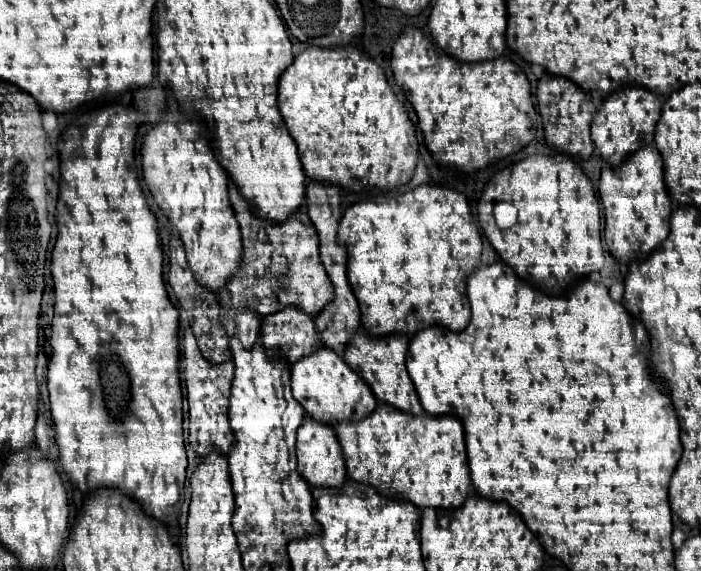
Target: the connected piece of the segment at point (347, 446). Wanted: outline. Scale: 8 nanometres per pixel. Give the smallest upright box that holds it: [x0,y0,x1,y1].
[336,402,470,508]

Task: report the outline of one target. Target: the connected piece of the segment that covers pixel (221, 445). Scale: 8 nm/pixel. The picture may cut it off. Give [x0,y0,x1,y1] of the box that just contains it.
[182,328,234,456]

